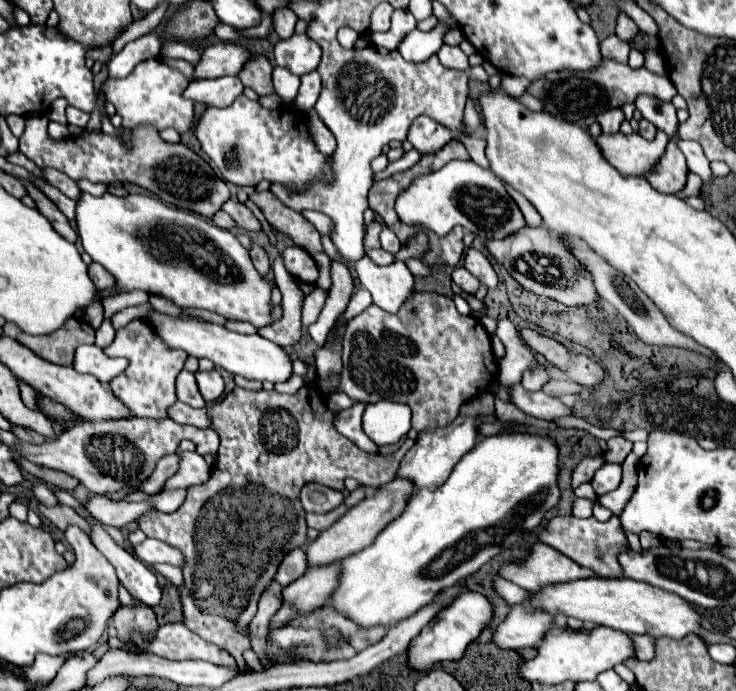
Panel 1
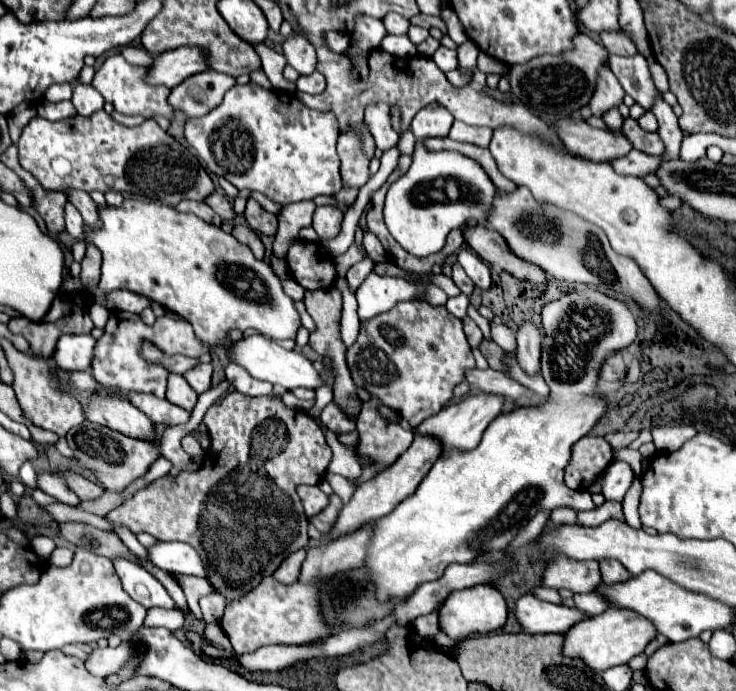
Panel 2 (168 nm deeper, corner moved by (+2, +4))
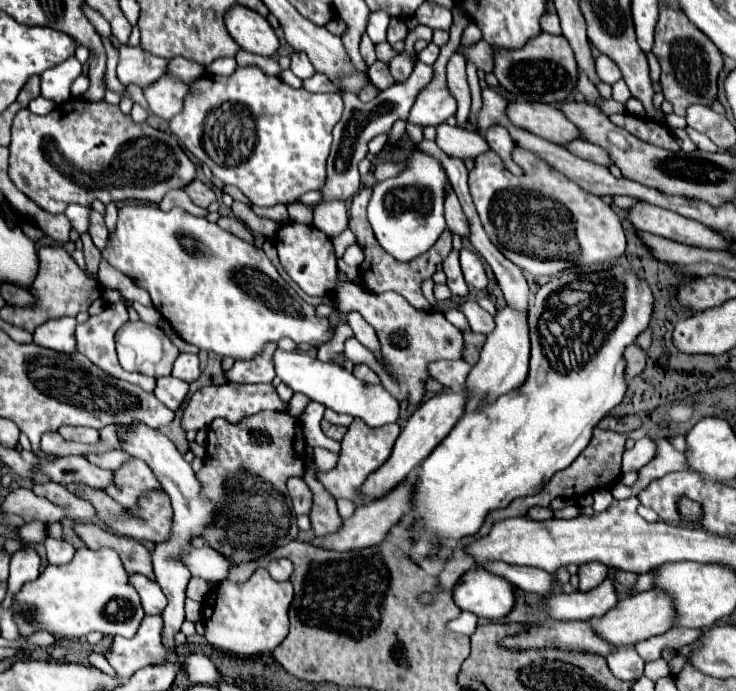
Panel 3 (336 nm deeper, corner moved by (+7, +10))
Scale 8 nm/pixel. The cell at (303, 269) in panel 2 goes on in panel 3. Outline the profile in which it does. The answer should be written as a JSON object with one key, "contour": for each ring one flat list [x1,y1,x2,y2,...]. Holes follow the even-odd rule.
{"contour":[[285,224,275,236,275,248,279,252,283,270,301,286,305,294,321,296,331,294,337,288,337,258,331,240,321,230,307,224]]}

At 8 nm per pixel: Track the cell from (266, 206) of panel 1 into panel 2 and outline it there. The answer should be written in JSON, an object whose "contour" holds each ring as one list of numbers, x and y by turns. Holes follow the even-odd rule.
{"contour":[[248,200,244,218,246,218,246,222,248,222,256,232,260,232,260,234,274,236,276,230,278,230,278,218,276,218,274,214,268,214,266,210,262,210,256,200]]}

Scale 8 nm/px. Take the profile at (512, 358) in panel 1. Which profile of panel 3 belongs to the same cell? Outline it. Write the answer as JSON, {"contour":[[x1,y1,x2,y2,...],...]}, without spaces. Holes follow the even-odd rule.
{"contour":[[465,302,463,304,463,314,469,320,469,326,473,332,481,332,481,334,489,334,495,328,493,316,489,312,485,312,481,306,477,306,477,302]]}

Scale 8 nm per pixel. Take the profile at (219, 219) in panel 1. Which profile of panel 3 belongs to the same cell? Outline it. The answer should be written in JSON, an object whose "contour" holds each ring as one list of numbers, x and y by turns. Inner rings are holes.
{"contour":[[181,188,181,190,171,190,161,202,159,202,159,206,161,206,161,210,171,210,173,206,179,206,179,208,183,208,183,210,187,210,189,214,193,214,193,216,207,216,209,214,209,210,205,210,205,208,199,208,197,204,193,204,193,200,189,198,189,194,185,194,185,190]]}

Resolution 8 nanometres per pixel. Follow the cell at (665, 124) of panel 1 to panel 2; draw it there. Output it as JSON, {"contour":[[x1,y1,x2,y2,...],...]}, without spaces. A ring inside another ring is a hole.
{"contour":[[608,56,608,66,614,72,614,76,620,80,626,94,630,94,644,110,650,110,650,104,654,102,656,94,660,94,652,82,646,58,636,56]]}

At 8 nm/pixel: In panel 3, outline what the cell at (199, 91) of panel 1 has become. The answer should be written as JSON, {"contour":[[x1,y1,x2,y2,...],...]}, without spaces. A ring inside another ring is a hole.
{"contour":[[165,74,163,78,147,86,143,92,149,102,151,114,163,120,171,120,173,116,177,116,177,112,183,110,185,104,183,100,191,94,191,82,177,82,177,78],[149,88,151,88,151,100,149,100]]}

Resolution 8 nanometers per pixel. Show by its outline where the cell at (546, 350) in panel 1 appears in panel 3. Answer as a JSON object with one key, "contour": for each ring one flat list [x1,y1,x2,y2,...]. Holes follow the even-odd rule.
{"contour":[[631,344,631,346,627,346,625,348,625,354,623,354,623,358,625,358,625,362,627,362,627,370,625,370,625,376,627,376,627,380,631,380,633,376,637,376,637,374,641,374,643,372,643,368,645,368,645,350,641,350,639,346,635,346,635,344]]}

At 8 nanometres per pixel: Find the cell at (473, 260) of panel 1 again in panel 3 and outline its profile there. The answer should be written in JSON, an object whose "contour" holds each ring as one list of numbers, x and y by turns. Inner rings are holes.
{"contour":[[461,250,461,270,465,274,465,280,469,286,483,290,487,286,487,276,485,276,485,266,481,258,475,252]]}

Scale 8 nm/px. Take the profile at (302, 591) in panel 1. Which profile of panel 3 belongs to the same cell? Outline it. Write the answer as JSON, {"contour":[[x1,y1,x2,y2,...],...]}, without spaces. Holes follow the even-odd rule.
{"contour":[[411,480,403,482,399,488,395,488,393,492,389,492,387,496,383,496,381,500,357,506,355,514,351,518,343,520,341,530,333,532,329,536,315,536,313,540,309,540,309,544,321,546,325,550,337,550,337,552,343,552,343,550,361,550,361,548,377,546,377,544,381,544,387,538,389,530,397,524,397,520,401,516,405,516,405,512,409,510,409,498,411,498]]}

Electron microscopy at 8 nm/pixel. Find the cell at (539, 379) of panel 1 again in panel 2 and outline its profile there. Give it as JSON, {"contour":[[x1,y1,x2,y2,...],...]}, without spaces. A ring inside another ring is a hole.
{"contour":[[522,322,516,332,516,356,524,372,536,374,540,360,540,328,534,322]]}

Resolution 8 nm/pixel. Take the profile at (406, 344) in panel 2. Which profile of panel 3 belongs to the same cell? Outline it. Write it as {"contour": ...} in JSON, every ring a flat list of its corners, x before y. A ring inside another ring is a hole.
{"contour":[[339,272,337,280,337,308,344,315,361,312,365,322,373,326,381,342,381,366,395,382,407,388,405,398,411,406,419,406,423,400,425,380,429,380,429,362,459,360,463,354,463,334,443,316,443,312,417,310,397,292,369,294,355,286,343,272]]}

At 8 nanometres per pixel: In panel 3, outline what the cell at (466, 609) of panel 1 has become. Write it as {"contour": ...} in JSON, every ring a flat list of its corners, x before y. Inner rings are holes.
{"contour":[[469,570,461,576,461,580,453,586,453,600,457,602,457,606,461,610,469,610,479,618,487,618,487,620,499,620,503,616,507,616,513,608,513,586,505,580,499,578,487,570]]}

